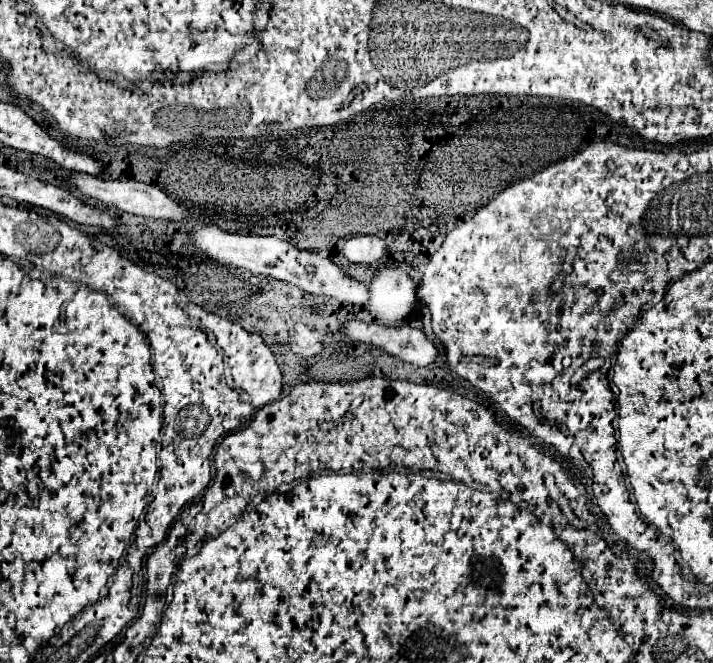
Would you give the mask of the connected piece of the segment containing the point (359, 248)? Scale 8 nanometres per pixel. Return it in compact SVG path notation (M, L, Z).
M359 235L345 241L343 255L353 263L373 263L385 255L385 241L375 235Z

